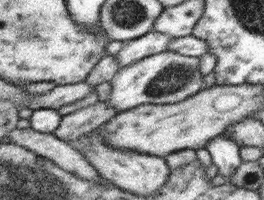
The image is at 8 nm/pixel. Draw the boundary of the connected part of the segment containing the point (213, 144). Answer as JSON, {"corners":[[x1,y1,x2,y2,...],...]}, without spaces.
{"corners":[[219,134,206,143,205,149,209,151,212,164,218,167,219,173,229,177,229,184,232,184,232,175,241,165,240,145,232,139]]}

